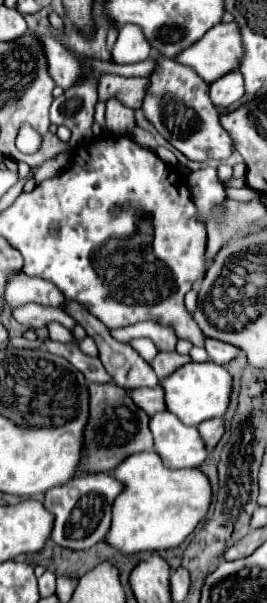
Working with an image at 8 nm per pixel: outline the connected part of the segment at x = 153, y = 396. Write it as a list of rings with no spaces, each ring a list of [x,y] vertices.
[[[157,385],[155,389],[133,389],[133,391],[131,391],[131,397],[133,397],[133,401],[135,401],[139,407],[143,407],[143,411],[147,411],[149,415],[167,411],[165,391],[163,391],[161,385]]]

